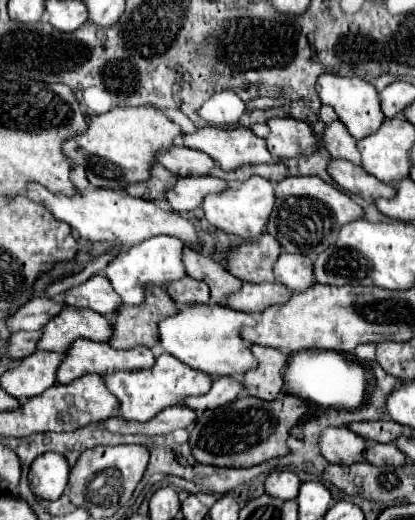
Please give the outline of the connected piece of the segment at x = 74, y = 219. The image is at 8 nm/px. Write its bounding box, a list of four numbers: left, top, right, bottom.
[26,184,200,248]

